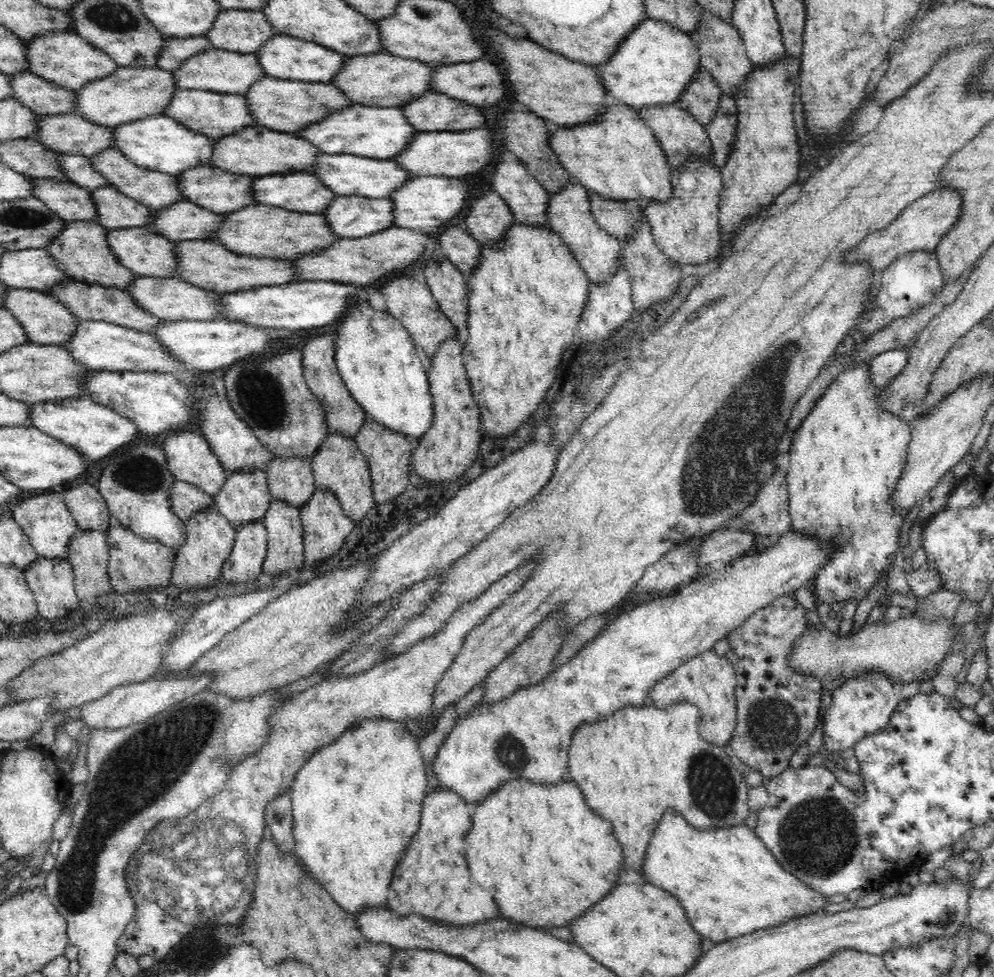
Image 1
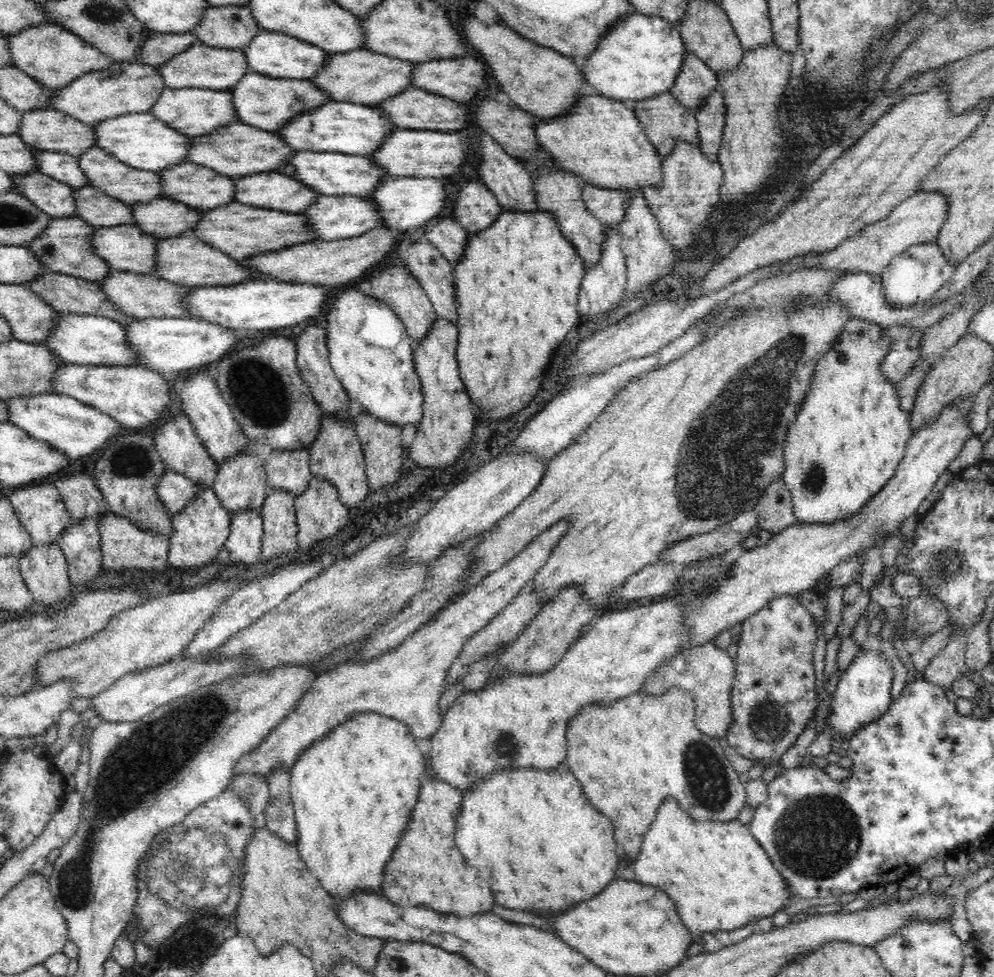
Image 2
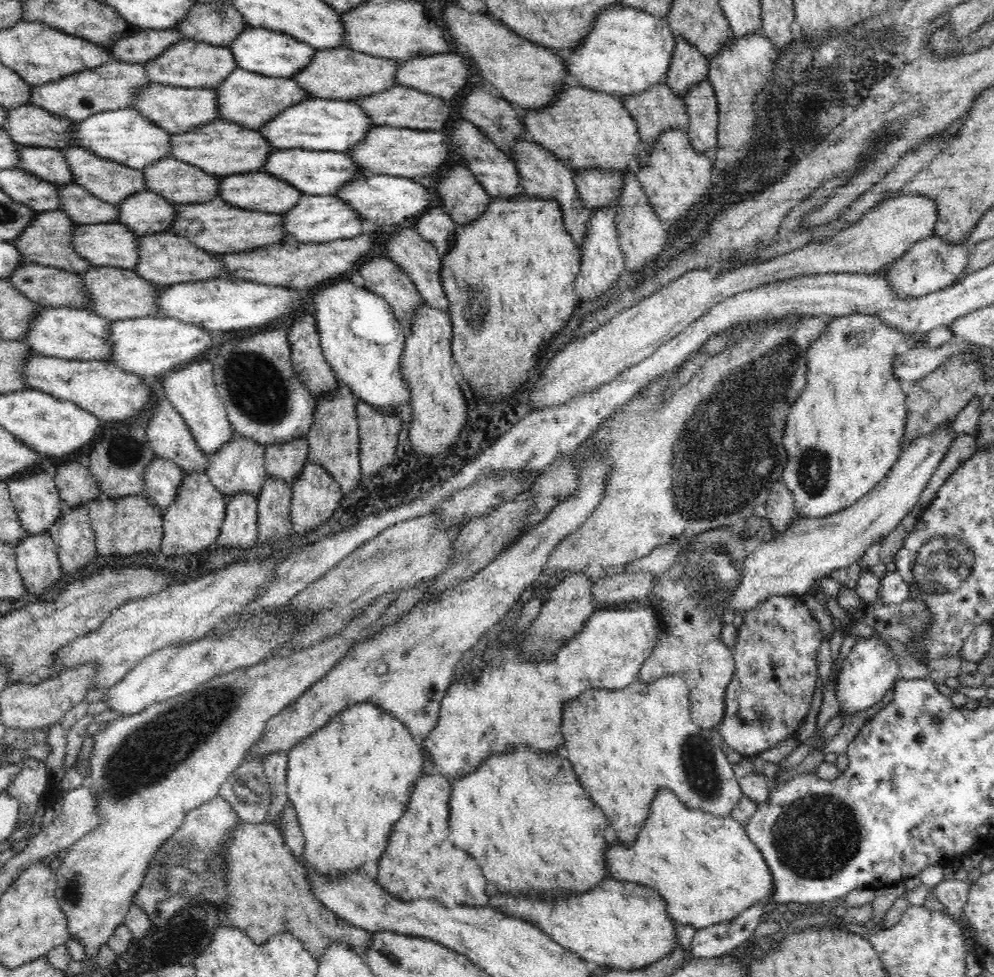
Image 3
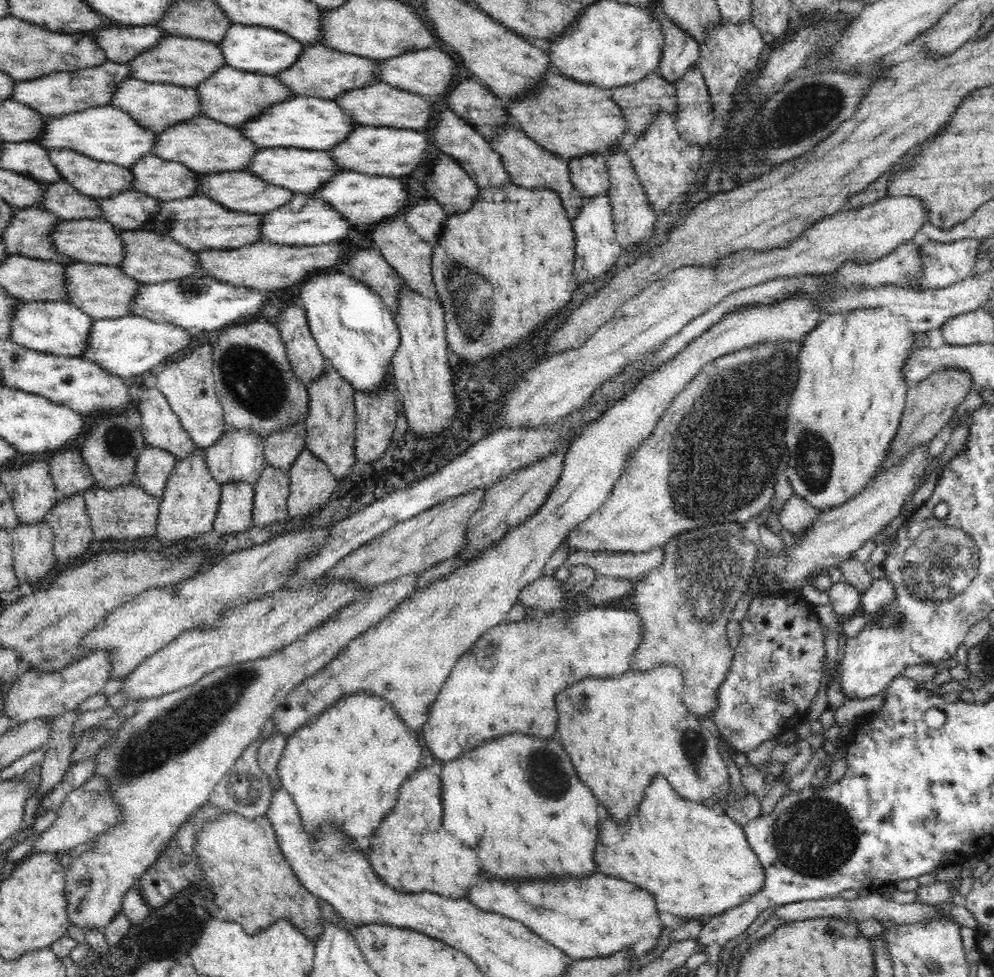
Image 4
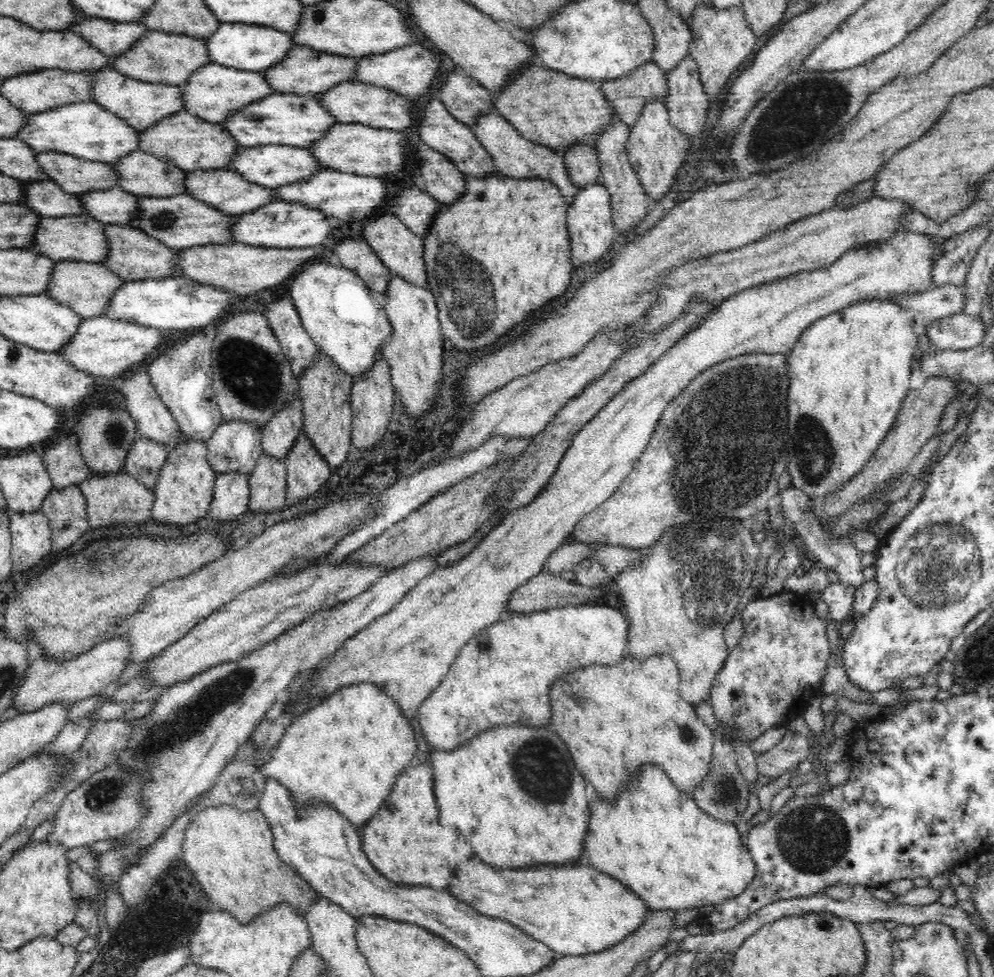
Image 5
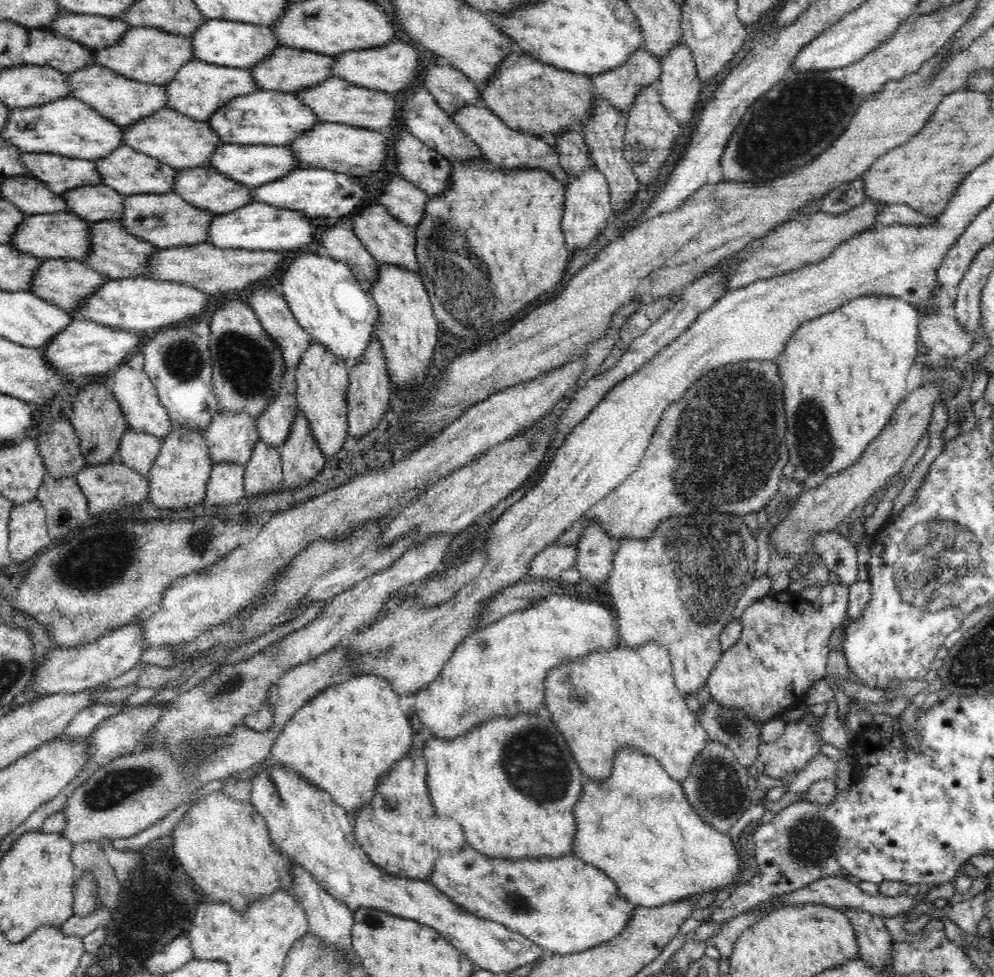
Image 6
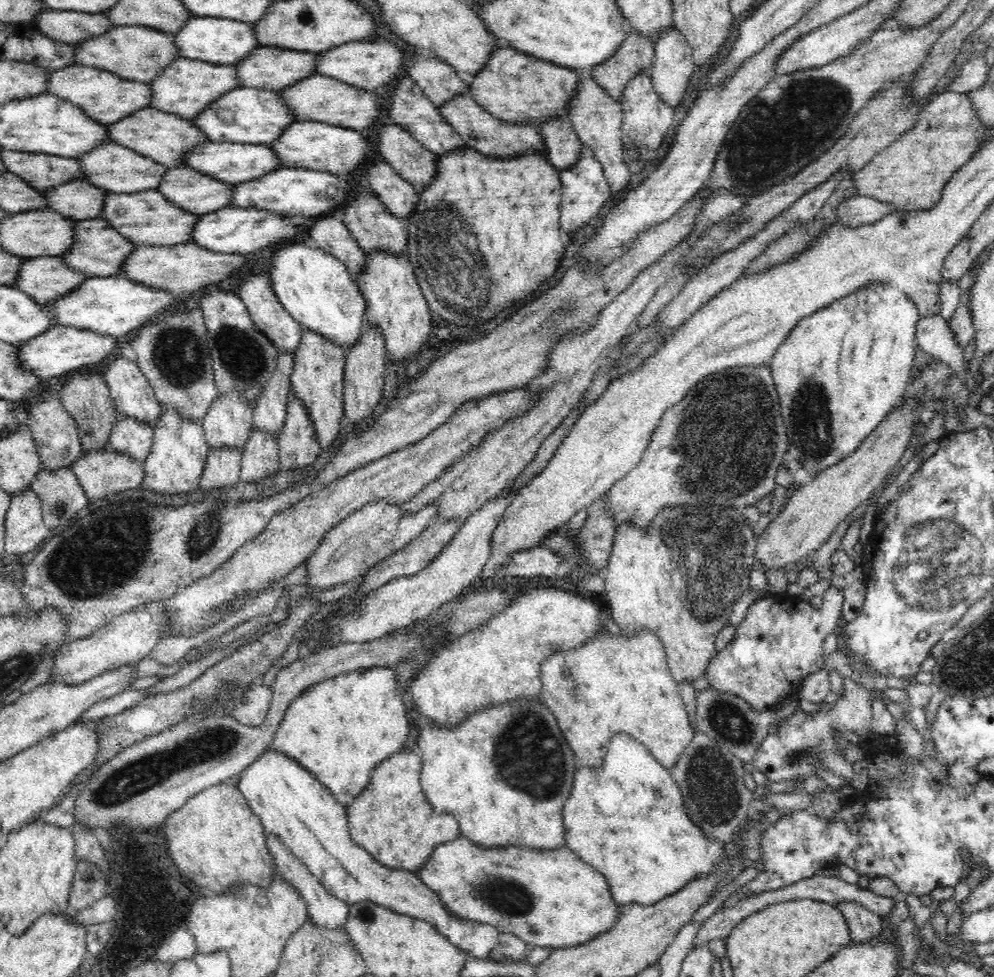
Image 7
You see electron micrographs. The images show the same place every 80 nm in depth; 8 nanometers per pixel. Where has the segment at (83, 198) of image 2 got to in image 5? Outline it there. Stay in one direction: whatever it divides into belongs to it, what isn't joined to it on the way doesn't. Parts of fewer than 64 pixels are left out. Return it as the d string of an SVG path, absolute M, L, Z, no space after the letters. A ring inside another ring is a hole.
M44 179L24 183L23 204L42 217L86 215L79 195L64 192L54 181Z

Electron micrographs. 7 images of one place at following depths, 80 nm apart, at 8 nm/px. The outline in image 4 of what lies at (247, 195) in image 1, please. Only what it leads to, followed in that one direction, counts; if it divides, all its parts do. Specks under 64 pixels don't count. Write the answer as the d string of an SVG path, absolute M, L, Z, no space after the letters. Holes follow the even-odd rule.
M146 154L136 164L129 166L129 171L133 174L131 189L157 200L169 201L200 195L200 173L184 167L184 164Z

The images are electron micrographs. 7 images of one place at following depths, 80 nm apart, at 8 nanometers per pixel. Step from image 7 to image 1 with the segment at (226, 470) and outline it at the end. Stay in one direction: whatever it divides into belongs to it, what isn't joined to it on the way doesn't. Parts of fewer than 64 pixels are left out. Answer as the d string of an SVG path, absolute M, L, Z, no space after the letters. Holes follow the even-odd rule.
M252 521L237 528L233 551L224 561L222 582L254 582L263 573L267 553L267 530L263 521Z

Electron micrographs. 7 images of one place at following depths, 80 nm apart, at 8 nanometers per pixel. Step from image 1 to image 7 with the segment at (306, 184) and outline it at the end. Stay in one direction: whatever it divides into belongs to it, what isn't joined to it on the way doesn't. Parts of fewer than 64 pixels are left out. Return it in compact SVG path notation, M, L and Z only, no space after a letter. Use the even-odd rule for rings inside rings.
M180 166L167 168L157 190L186 212L201 215L231 206L233 185Z

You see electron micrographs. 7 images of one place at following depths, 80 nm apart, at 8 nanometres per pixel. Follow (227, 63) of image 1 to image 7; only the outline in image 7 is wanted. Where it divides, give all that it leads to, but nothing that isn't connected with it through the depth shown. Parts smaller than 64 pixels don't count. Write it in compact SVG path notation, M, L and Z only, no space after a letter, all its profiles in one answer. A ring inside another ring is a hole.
M116 25L104 36L74 43L73 49L76 65L98 67L120 78L143 83L153 81L175 58L182 57L172 34L129 25Z

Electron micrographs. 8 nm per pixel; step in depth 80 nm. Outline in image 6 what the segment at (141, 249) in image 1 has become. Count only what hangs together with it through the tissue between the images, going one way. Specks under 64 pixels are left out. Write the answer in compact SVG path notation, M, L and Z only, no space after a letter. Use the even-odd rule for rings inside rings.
M66 211L25 215L13 234L11 245L20 252L42 259L74 259L82 261L89 257L89 224L75 214Z

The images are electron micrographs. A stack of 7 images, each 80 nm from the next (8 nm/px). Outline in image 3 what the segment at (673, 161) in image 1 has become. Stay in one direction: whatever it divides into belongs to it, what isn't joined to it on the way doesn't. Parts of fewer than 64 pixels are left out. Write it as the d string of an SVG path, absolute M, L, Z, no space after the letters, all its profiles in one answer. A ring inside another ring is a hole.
M656 83L653 84L653 87L635 95L622 95L616 96L616 98L622 100L623 105L636 121L642 142L647 146L653 143L663 130L676 128L685 132L689 127L688 113L682 98L672 91L666 83Z

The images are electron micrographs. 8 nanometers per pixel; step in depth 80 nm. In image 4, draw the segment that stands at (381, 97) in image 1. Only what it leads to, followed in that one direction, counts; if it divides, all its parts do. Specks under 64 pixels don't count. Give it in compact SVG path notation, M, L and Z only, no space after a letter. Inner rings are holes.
M305 44L300 56L288 68L275 74L280 82L289 88L293 94L333 100L341 92L362 88L363 86L377 83L379 78L375 76L377 61L375 59L344 54L340 50L334 50L327 46Z

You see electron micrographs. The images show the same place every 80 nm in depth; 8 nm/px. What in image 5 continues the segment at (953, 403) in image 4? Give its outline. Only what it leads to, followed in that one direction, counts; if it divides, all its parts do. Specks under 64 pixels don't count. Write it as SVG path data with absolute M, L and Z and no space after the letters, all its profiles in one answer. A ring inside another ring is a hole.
M930 377L924 383L923 388L909 392L900 411L897 412L896 422L890 428L888 436L884 436L883 442L880 442L879 447L872 453L871 459L868 459L862 470L847 483L838 487L837 491L832 492L830 496L811 498L813 514L818 517L823 527L824 524L830 524L840 514L853 508L853 505L866 499L871 492L876 491L880 484L884 484L884 482L905 472L906 467L912 462L912 458L920 452L920 448L926 445L938 432L940 417L947 405L958 398L958 392L960 392L958 391L958 383L960 383L959 380L948 377Z

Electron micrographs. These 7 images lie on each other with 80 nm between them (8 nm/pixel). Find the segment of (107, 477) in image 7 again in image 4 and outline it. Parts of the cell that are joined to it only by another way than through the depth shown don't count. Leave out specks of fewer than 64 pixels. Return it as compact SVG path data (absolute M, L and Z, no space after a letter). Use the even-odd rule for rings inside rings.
M134 483L105 489L96 484L82 495L87 503L87 515L91 520L94 539L116 542L132 542L140 538L152 538L157 534L157 512L160 501Z

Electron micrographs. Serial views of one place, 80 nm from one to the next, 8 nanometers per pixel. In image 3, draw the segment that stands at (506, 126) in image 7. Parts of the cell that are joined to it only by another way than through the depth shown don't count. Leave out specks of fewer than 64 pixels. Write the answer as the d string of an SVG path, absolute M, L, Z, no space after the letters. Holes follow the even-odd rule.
M529 138L528 141L526 139L518 139L513 144L513 149L508 155L513 160L513 163L516 164L516 169L520 173L520 184L524 187L528 196L536 199L554 199L556 204L560 205L562 219L566 223L566 231L578 243L578 248L581 250L581 244L587 233L591 210L584 206L583 200L578 194L574 171L568 169L549 150L540 146L540 143Z

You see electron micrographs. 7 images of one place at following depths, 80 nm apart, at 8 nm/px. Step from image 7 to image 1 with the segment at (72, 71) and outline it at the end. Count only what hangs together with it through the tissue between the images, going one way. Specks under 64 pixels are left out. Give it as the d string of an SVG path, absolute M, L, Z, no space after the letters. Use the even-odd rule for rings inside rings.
M178 89L173 92L170 106L163 112L172 117L184 128L192 132L199 132L204 136L219 139L224 135L233 135L241 128L258 125L255 116L247 109L245 95L203 91L198 89Z

